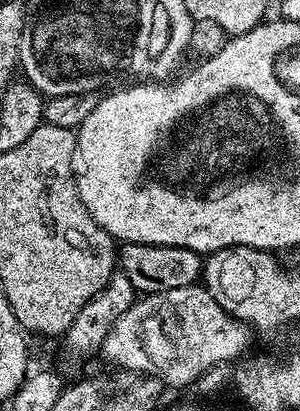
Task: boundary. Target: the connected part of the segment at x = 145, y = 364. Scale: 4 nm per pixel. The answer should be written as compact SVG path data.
M197 284L135 301L117 320L100 353L130 373L155 378L166 389L191 387L201 375L248 353L248 327L227 312Z

